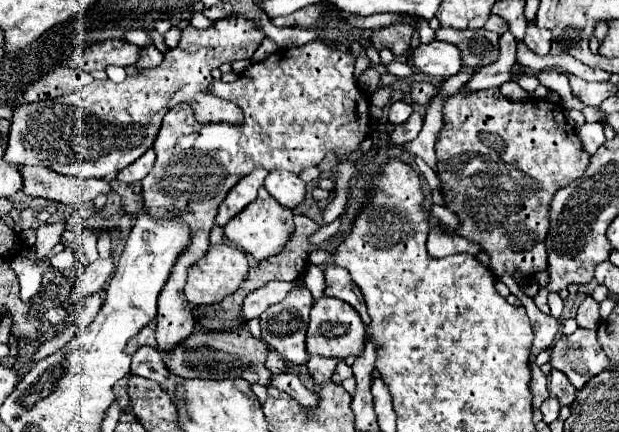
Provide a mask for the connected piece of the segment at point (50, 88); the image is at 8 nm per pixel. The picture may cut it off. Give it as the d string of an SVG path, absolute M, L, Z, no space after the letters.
M57 68L55 72L43 76L25 92L25 102L39 102L47 98L59 98L71 94L93 80L89 72L75 70L75 68Z

